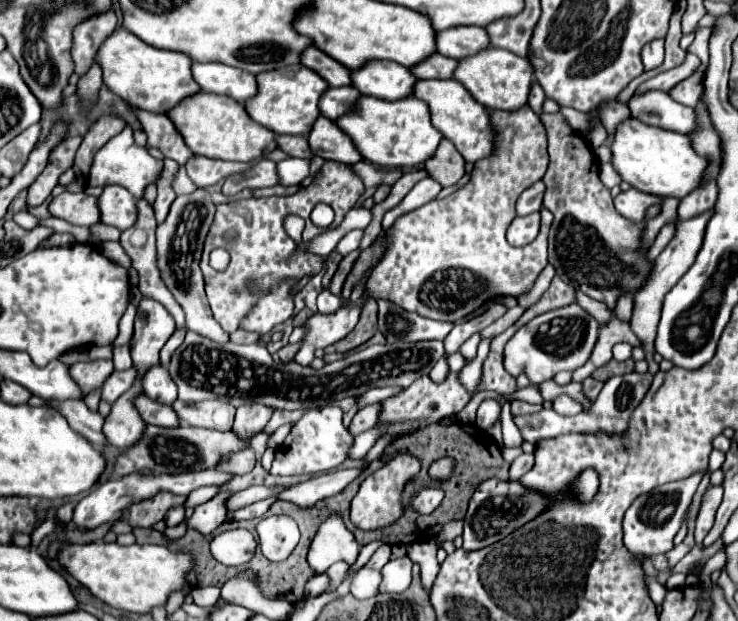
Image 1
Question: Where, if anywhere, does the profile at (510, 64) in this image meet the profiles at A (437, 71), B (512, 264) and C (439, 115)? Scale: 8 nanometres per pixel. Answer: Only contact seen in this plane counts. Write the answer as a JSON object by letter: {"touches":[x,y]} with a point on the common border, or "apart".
{"A":{"touches":[455,68]},"B":{"touches":[521,107]},"C":{"touches":[471,94]}}

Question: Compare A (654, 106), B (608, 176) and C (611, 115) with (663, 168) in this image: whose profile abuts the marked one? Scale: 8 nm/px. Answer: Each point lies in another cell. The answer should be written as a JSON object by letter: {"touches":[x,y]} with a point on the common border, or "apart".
{"A":{"touches":[657,126]},"B":{"touches":[615,171]},"C":{"touches":[617,125]}}

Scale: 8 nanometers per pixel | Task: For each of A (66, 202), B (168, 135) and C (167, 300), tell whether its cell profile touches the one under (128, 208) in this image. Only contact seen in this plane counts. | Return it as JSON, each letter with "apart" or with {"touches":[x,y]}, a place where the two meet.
{"A":{"touches":[98,209]},"B":"apart","C":{"touches":[137,218]}}

